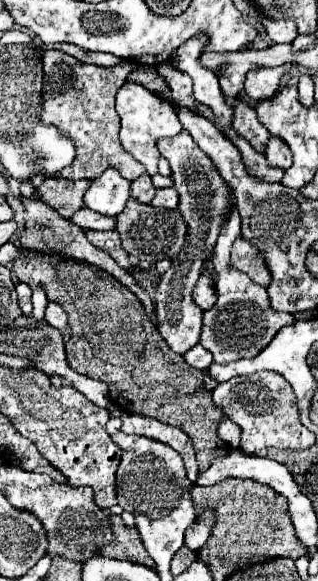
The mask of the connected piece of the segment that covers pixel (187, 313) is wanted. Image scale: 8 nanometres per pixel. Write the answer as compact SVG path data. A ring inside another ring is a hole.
M183 129L175 137L157 139L157 149L171 163L173 171L173 187L179 193L179 211L187 223L185 245L179 255L173 259L173 267L161 275L161 281L155 291L155 313L157 313L157 329L167 345L173 347L195 347L201 335L201 319L203 309L197 307L191 299L191 291L201 275L203 263L211 257L213 247L217 243L219 231L225 225L225 219L233 207L233 191L221 179L213 161L197 147L193 137Z

